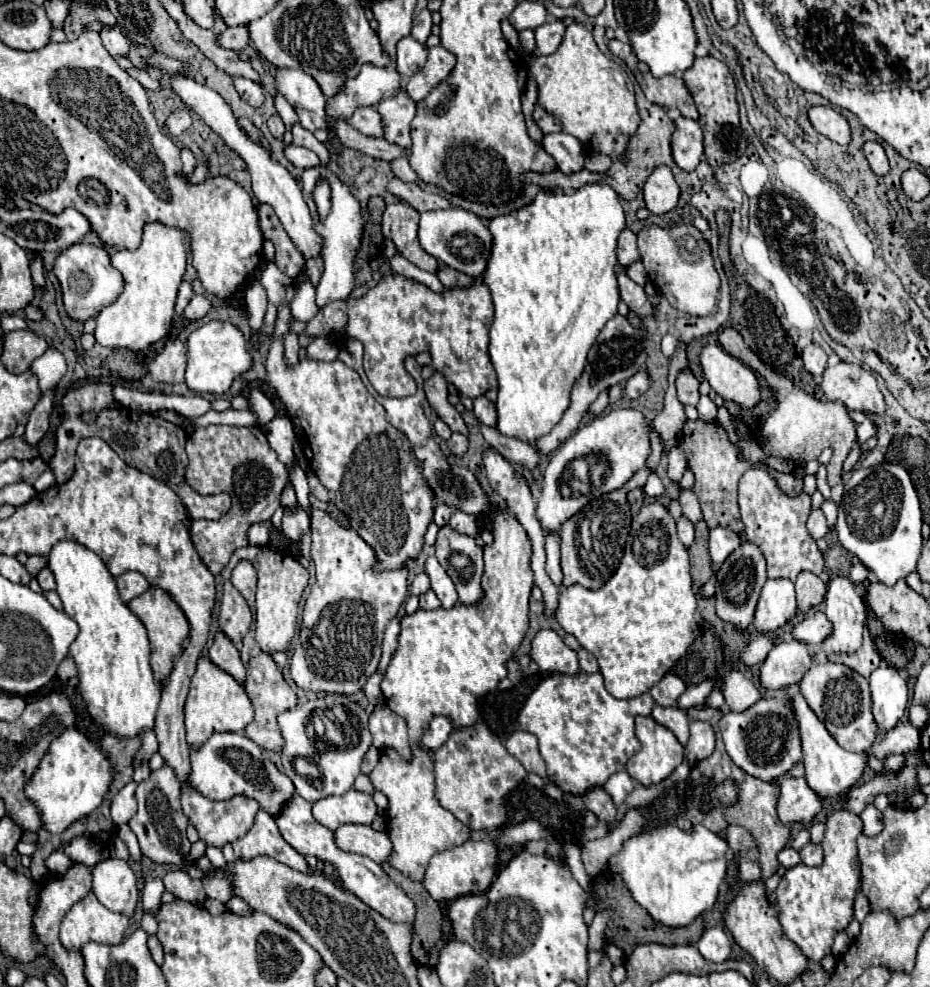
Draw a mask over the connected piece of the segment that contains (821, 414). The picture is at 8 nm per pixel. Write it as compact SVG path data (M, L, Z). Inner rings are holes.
M774 370L766 372L766 382L768 382L770 390L774 392L774 400L778 406L764 422L766 434L760 434L760 438L758 438L762 450L770 456L780 456L780 458L786 458L792 462L808 462L808 460L816 460L824 448L832 448L832 452L834 452L832 464L838 464L836 484L840 484L842 482L842 478L840 478L842 464L856 442L856 426L854 426L852 418L848 416L846 408L840 402L814 400L812 396L802 392L798 386L794 386L790 380L776 374Z

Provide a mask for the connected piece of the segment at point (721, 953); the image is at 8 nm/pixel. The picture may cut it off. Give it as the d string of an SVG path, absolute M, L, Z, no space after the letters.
M712 926L704 930L696 946L700 954L710 962L724 962L730 956L730 940L720 926Z

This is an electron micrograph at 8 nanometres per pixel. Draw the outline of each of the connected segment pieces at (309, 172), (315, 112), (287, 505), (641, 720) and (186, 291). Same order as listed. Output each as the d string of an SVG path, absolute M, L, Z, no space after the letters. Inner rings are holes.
M316 166L316 168L306 168L302 174L302 194L304 200L312 212L314 218L314 226L318 230L318 234L324 236L324 252L322 252L322 260L324 260L324 274L316 286L316 304L318 308L324 308L330 302L336 300L346 300L354 288L354 280L356 280L356 272L354 272L354 258L356 258L356 250L360 246L360 238L362 238L362 230L364 230L364 214L360 210L358 200L354 198L354 194L350 192L350 188L340 182L340 178L336 178L330 170L326 170L324 174L324 166ZM320 178L328 180L330 190L332 190L332 208L328 212L328 216L324 220L320 220L320 214L316 210L316 204L312 200L312 192L314 186L320 182ZM324 224L324 230L322 230Z
M276 68L272 76L276 90L296 108L302 128L310 132L330 128L326 116L326 96L312 76L296 68Z
M288 484L286 490L282 492L282 508L284 508L284 510L294 510L296 506L298 506L298 502L296 502L294 488L292 488L292 484Z
M650 716L636 718L636 738L642 748L628 764L626 772L642 786L654 786L666 780L684 760L684 748L670 730L656 724Z
M182 282L182 284L180 284L180 290L178 290L178 300L176 300L176 314L178 314L178 316L184 312L184 308L188 306L188 302L190 302L192 296L194 296L192 284Z

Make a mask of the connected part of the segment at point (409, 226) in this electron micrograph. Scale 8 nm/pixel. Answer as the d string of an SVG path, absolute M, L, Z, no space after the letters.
M406 202L390 204L382 216L382 234L396 244L398 254L402 254L408 262L426 272L438 272L438 262L430 258L418 242L418 212L412 206Z

